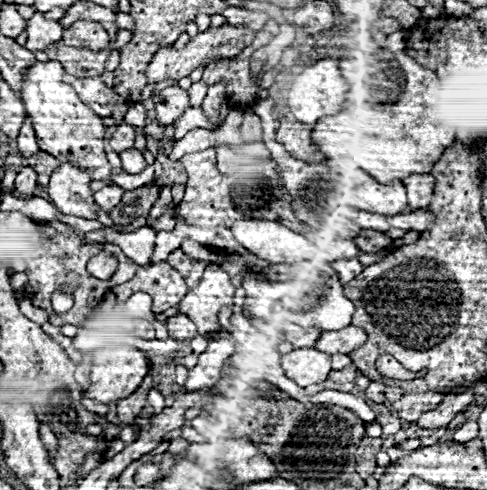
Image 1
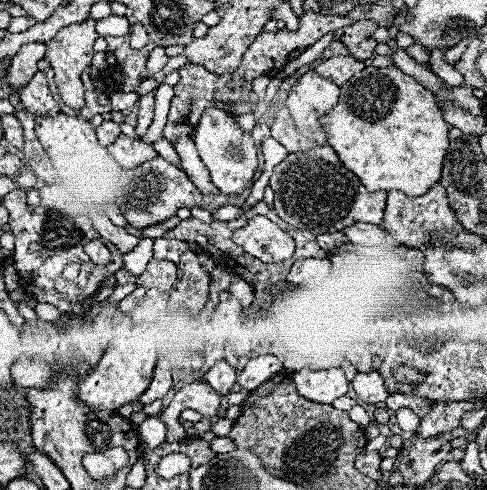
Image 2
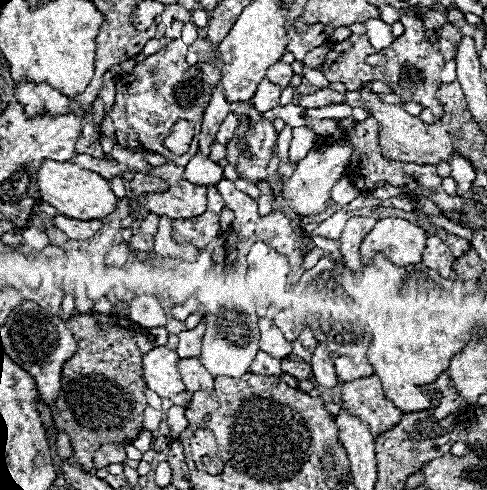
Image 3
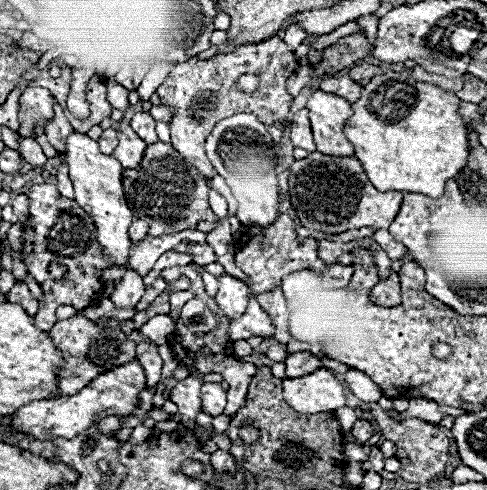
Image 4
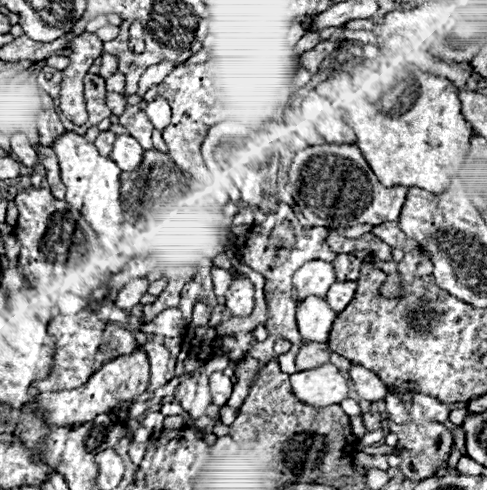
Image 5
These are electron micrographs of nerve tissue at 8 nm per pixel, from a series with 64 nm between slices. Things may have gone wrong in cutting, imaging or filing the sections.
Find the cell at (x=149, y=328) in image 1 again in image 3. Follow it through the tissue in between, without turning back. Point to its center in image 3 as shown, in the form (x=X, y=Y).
(x=142, y=183)

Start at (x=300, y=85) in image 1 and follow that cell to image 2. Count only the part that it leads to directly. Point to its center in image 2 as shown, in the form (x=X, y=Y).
(x=315, y=97)

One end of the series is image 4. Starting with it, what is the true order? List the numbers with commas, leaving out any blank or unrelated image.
4, 5, 2, 3, 1

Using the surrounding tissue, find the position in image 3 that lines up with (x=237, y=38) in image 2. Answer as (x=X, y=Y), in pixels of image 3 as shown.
(x=418, y=149)

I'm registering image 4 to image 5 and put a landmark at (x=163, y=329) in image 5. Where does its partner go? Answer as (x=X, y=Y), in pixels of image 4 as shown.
(x=157, y=334)

